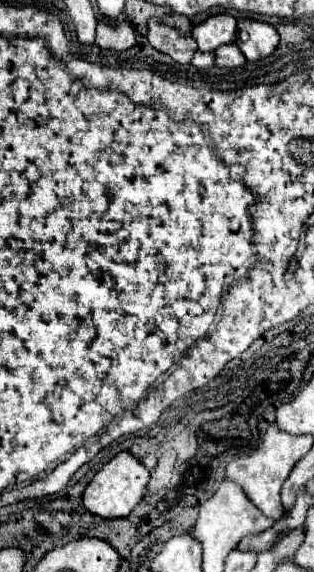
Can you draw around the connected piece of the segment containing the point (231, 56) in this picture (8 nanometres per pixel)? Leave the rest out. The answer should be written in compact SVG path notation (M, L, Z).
M232 43L232 45L222 45L216 49L216 65L226 67L226 69L236 69L246 63L246 57L242 57L242 51Z

